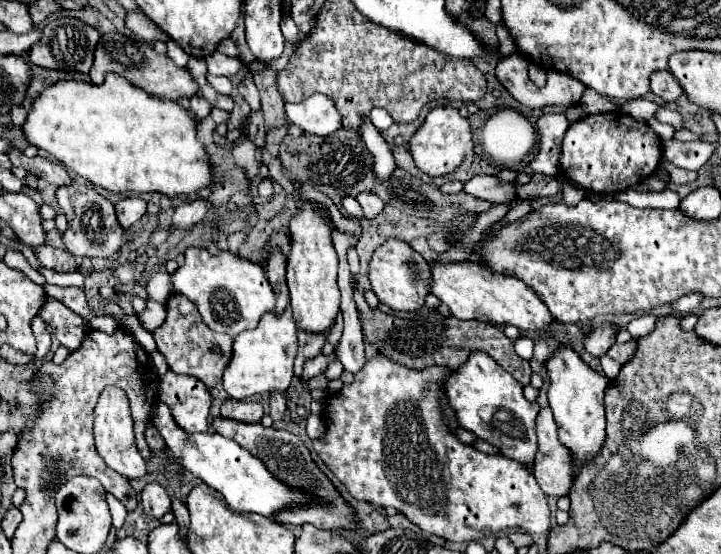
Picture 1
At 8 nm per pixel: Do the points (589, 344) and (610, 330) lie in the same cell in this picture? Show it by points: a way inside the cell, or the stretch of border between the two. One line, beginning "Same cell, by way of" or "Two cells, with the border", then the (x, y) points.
Same cell, by way of (600, 341)

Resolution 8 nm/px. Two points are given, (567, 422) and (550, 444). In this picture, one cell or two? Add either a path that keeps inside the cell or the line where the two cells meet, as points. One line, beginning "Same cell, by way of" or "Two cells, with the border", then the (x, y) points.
Two cells, with the border (549, 406), (557, 425), (558, 437), (573, 455), (575, 466), (578, 467)

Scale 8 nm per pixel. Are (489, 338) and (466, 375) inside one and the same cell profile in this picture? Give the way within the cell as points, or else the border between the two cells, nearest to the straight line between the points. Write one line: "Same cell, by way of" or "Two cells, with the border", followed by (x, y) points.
Two cells, with the border (454, 370), (466, 363), (470, 355), (473, 355), (475, 352), (482, 352), (493, 357), (500, 367), (508, 371), (523, 386)

